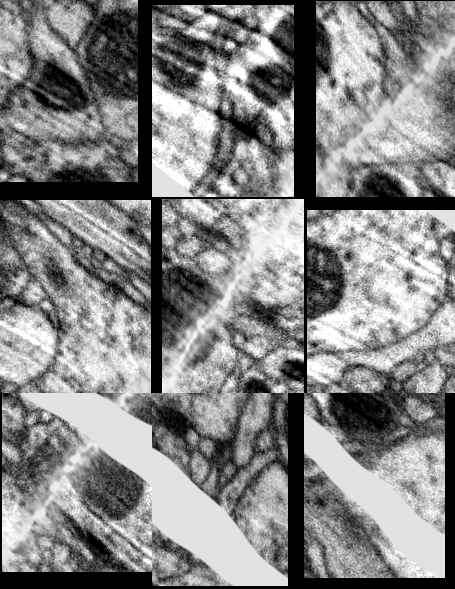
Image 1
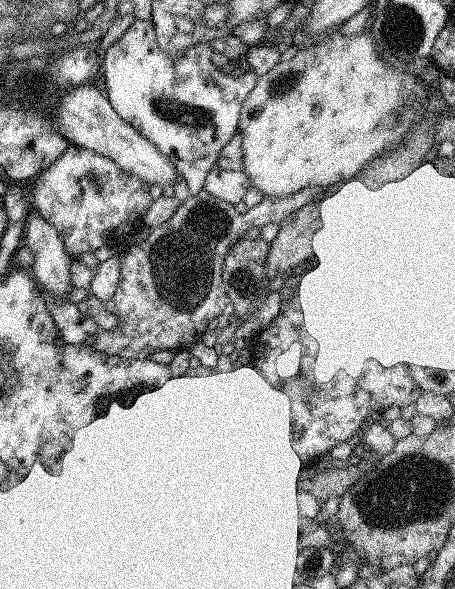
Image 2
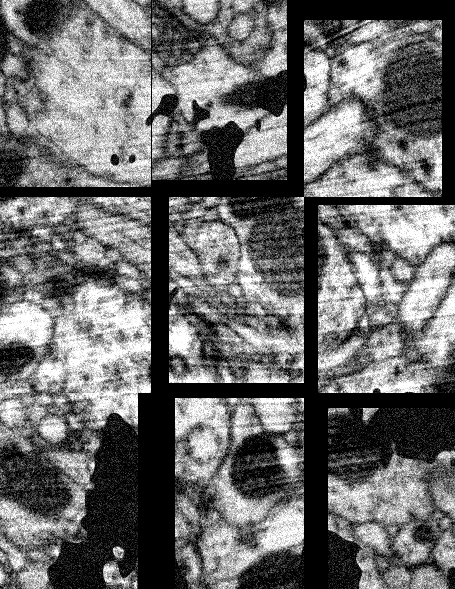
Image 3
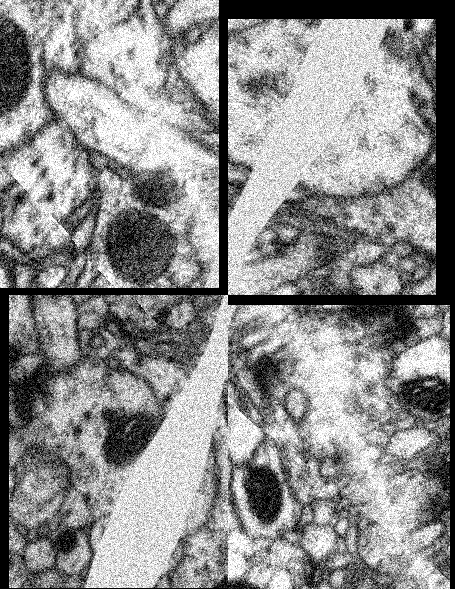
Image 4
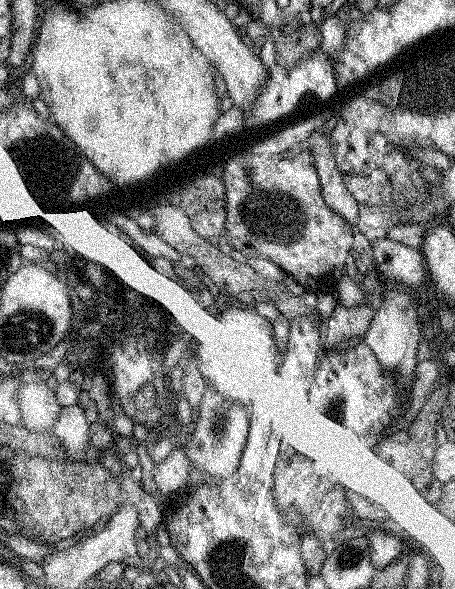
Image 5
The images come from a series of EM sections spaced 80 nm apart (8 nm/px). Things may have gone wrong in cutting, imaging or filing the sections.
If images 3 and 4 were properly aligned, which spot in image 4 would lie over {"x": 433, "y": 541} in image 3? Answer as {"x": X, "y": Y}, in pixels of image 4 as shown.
{"x": 52, "y": 550}

